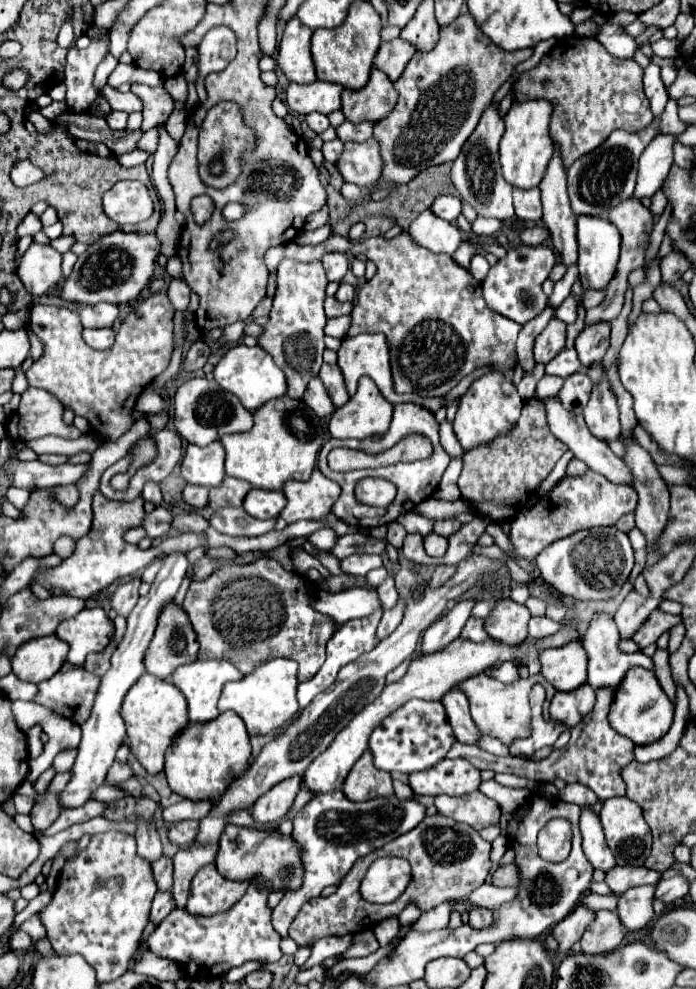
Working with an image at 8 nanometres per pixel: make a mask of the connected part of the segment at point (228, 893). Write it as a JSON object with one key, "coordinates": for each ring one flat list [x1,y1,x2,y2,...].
{"coordinates":[[207,864,195,874,191,882,187,910,201,916,225,912,247,892,247,888,249,882,227,880,217,872,215,864]]}

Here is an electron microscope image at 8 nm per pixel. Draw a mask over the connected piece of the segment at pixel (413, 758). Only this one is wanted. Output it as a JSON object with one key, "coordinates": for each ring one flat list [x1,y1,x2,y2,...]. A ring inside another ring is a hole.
{"coordinates":[[409,700,403,708,387,716,381,726,369,738,369,752,373,754,373,764,385,772,419,772,427,770,445,758,447,750,453,746,455,736,449,726,445,708,441,702]]}

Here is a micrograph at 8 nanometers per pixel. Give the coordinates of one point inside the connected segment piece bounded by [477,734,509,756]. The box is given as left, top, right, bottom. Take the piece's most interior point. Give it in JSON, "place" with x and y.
{"place":[487,743]}

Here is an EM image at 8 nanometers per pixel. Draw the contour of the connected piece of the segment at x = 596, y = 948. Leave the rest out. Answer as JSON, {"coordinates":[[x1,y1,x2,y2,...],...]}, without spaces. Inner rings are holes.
{"coordinates":[[599,910,593,924,581,938,581,950,585,954,607,954,615,950,625,938,625,928,619,916,611,910]]}

